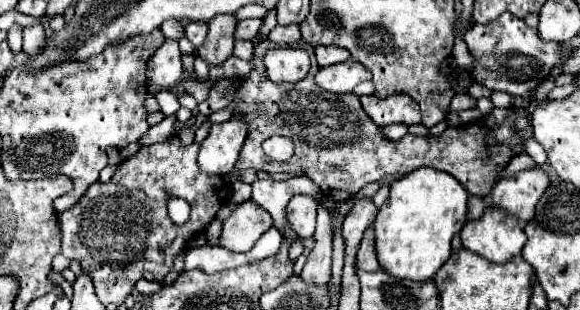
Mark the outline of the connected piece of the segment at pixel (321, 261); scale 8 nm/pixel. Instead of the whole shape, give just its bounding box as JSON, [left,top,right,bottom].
[300,202,332,286]

